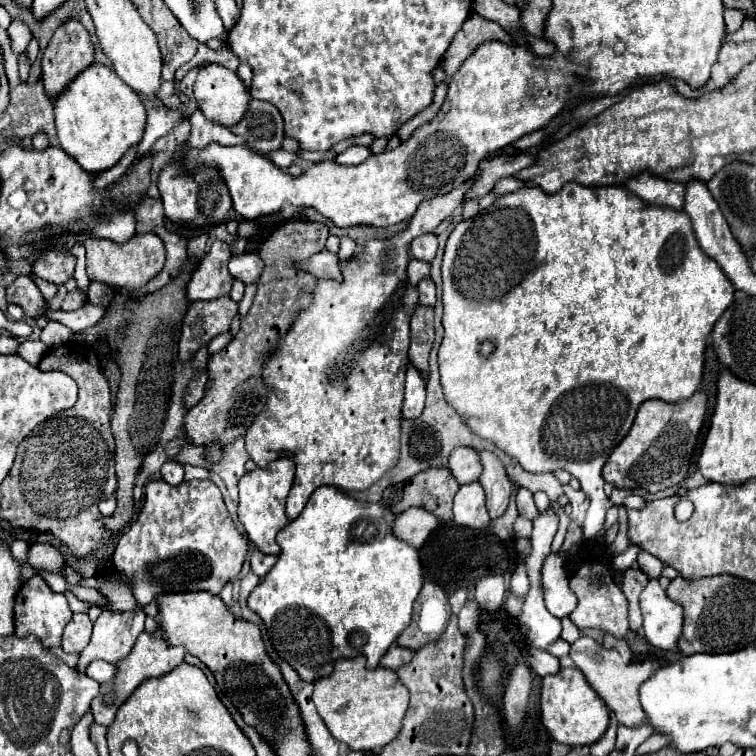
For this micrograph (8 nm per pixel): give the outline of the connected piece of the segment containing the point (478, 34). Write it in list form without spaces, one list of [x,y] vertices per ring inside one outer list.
[[[472,13],[464,21],[462,29],[454,35],[444,59],[440,61],[440,69],[446,73],[446,77],[452,77],[458,71],[460,63],[464,63],[464,59],[472,55],[472,51],[484,41],[500,41],[506,45],[514,43],[512,37],[496,21],[490,21],[480,17],[478,13]]]

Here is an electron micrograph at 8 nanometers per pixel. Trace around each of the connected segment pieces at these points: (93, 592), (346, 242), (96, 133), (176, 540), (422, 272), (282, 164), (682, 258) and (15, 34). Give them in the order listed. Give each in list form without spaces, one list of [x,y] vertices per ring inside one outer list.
[[[77,587],[74,588],[74,594],[76,595],[76,597],[78,597],[78,599],[88,601],[89,603],[95,604],[98,602],[103,602],[104,604],[107,604],[104,596],[98,593],[98,590],[94,588]]]
[[[344,237],[344,239],[340,239],[340,251],[338,251],[338,257],[340,257],[340,261],[350,261],[354,255],[356,255],[356,243],[352,241],[352,239],[348,239],[348,237]]]
[[[92,63],[70,81],[70,85],[52,99],[56,117],[56,137],[60,147],[90,173],[110,169],[128,151],[130,145],[138,143],[146,127],[146,107],[142,99],[128,89],[116,77],[114,69]]]
[[[152,479],[146,485],[144,495],[146,495],[146,501],[138,519],[130,525],[128,531],[124,531],[114,551],[116,569],[134,577],[134,583],[136,583],[134,597],[140,607],[152,603],[156,595],[172,593],[172,591],[174,593],[176,591],[208,591],[212,595],[218,595],[228,581],[236,579],[248,555],[250,541],[246,535],[242,535],[236,529],[232,517],[228,515],[220,489],[212,481],[192,479],[192,481],[180,483],[178,487],[172,487],[166,481]]]
[[[412,259],[412,261],[408,263],[408,271],[406,271],[406,273],[408,273],[410,285],[416,285],[420,277],[430,275],[430,267],[428,267],[428,263],[422,263],[422,261],[418,261],[418,259]]]
[[[280,149],[280,151],[276,151],[276,153],[270,153],[270,155],[266,155],[270,161],[274,161],[280,169],[288,169],[292,163],[296,163],[300,157],[296,155],[296,153],[288,153],[288,151],[284,151],[284,149]]]
[[[568,183],[560,193],[548,195],[540,187],[522,187],[514,193],[502,195],[488,209],[480,211],[472,219],[462,219],[448,237],[442,261],[444,279],[444,339],[438,349],[440,383],[446,401],[464,419],[472,433],[482,439],[492,441],[498,449],[514,457],[522,469],[530,473],[554,473],[556,469],[568,471],[582,485],[582,491],[590,499],[590,509],[584,521],[584,537],[600,533],[604,525],[604,515],[614,503],[606,497],[602,485],[602,467],[606,465],[610,453],[620,445],[620,441],[630,431],[636,411],[642,401],[662,399],[666,403],[676,403],[688,399],[702,381],[704,367],[704,341],[710,335],[718,317],[732,303],[734,285],[722,273],[722,269],[698,249],[692,225],[686,213],[678,213],[668,207],[644,205],[638,197],[628,193],[624,187],[584,187],[578,183]]]
[[[12,19],[12,25],[8,27],[8,35],[12,39],[12,47],[14,47],[16,55],[24,53],[28,47],[28,41],[32,39],[32,33],[22,19]]]

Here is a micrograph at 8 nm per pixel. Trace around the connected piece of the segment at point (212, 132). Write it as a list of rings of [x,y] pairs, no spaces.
[[[196,109],[192,113],[190,123],[192,123],[192,135],[186,143],[188,147],[204,147],[212,141],[216,141],[220,145],[242,145],[240,137],[236,137],[230,129],[224,129],[222,125],[208,121],[200,109]]]

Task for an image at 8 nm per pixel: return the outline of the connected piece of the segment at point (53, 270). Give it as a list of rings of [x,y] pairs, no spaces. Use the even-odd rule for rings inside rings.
[[[46,253],[32,265],[32,273],[38,275],[40,279],[62,285],[74,275],[74,267],[76,267],[76,257],[64,253]]]

